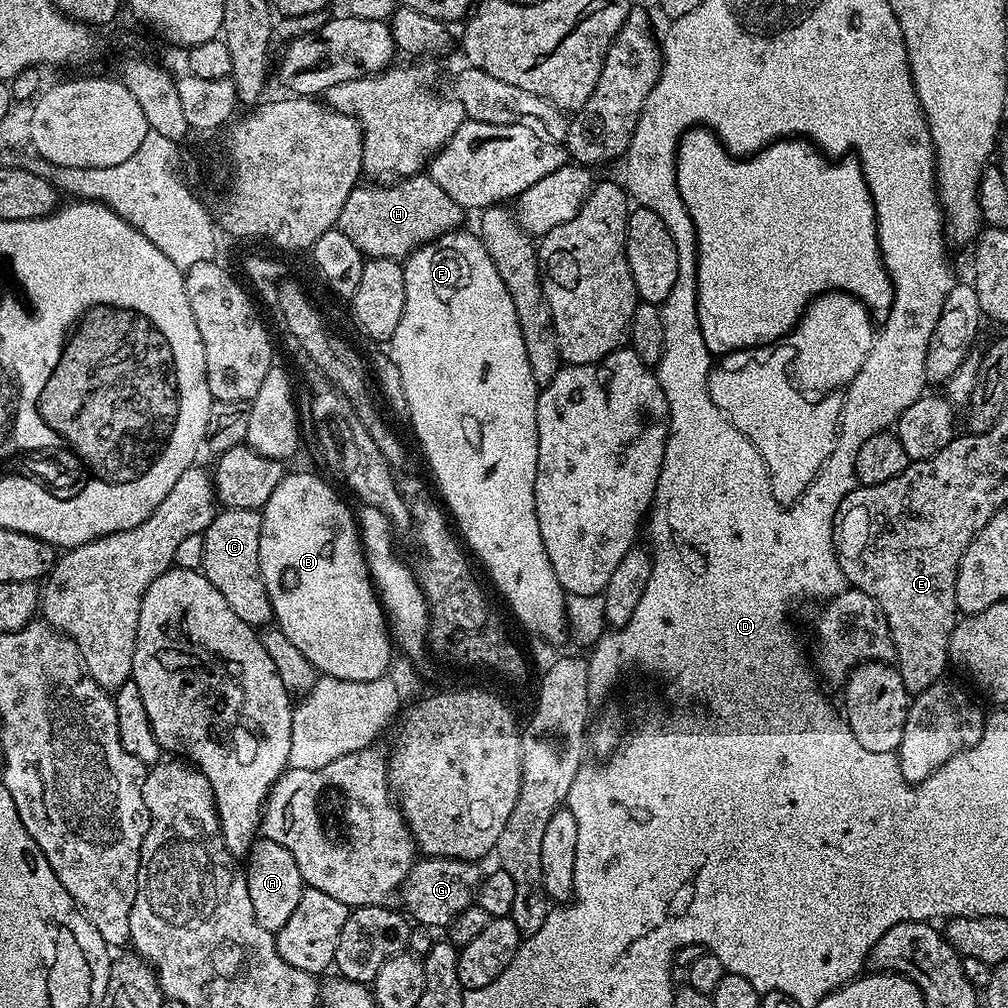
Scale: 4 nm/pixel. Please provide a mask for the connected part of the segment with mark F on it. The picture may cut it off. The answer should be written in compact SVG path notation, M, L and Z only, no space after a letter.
M464 231L447 232L437 240L432 240L421 248L415 248L403 261L406 306L402 310L402 322L398 322L398 330L394 330L390 341L392 364L400 375L400 388L404 391L405 402L408 403L408 416L412 419L412 428L420 439L420 448L424 451L429 466L432 467L432 476L436 479L437 486L440 487L439 495L442 500L444 495L443 503L454 517L458 532L460 527L459 535L463 543L470 552L472 547L471 555L473 557L476 555L480 559L481 566L488 571L489 578L496 583L497 590L504 595L505 602L512 607L513 614L520 619L521 626L529 628L534 635L541 636L544 640L560 640L566 636L566 629L569 627L568 610L565 608L566 593L558 582L558 574L554 574L554 566L550 566L546 546L542 546L542 530L538 530L538 514L534 502L534 478L538 470L538 418L536 417L540 397L538 385L534 382L534 374L530 374L530 361L526 359L526 342L522 342L522 330L518 326L514 298L510 298L510 290L506 290L506 285L503 284L497 268L494 267L494 262L490 262L490 254L486 254L486 246L482 246L479 235L475 231Z

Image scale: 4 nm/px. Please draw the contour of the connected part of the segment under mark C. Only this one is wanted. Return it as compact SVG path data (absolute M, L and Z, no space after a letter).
M224 508L217 511L214 522L202 535L205 549L202 554L202 571L205 578L226 598L230 610L257 630L273 623L272 603L262 582L258 562L258 538L262 534L262 515L255 508Z

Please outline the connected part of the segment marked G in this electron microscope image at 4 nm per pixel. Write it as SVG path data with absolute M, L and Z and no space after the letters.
M430 856L417 859L410 874L398 889L403 911L413 921L431 930L447 929L452 920L459 918L474 904L476 891L482 879L481 865L471 860L455 860L445 856Z

